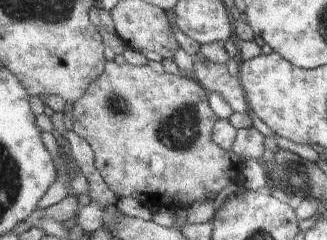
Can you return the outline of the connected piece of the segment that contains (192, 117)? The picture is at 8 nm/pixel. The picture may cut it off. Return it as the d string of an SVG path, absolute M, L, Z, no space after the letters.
M108 61L103 75L99 76L95 82L91 82L90 89L87 90L85 96L79 98L73 105L72 117L74 125L72 126L72 130L86 142L89 142L89 145L93 148L96 155L96 166L99 174L103 176L103 180L115 192L118 199L144 194L145 198L149 196L168 196L173 198L176 203L207 202L207 200L213 202L217 194L223 188L229 186L229 184L242 187L245 184L244 169L246 162L243 161L243 158L237 152L225 150L225 148L219 146L214 140L215 122L218 122L220 119L213 111L213 108L211 108L210 94L201 83L197 80L186 78L183 73L169 74L168 72L163 72L163 74L159 74L148 65L131 66L129 64L123 64L119 66L117 62Z

